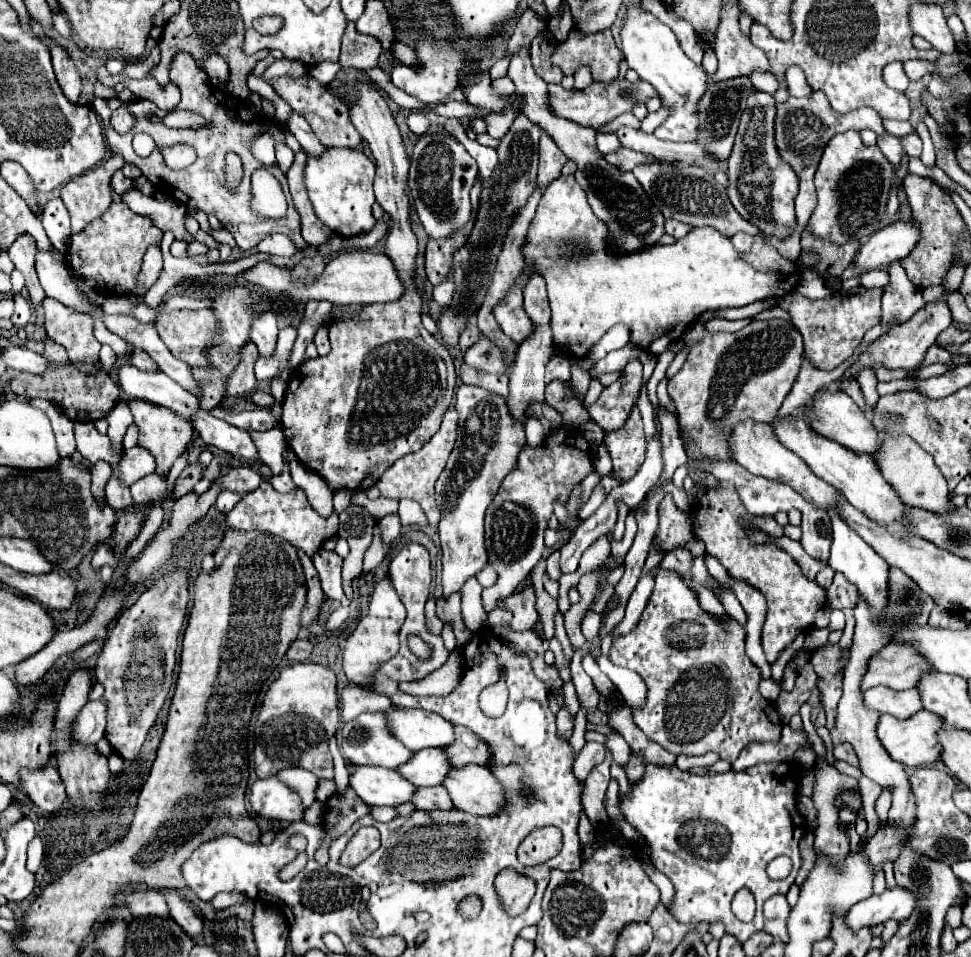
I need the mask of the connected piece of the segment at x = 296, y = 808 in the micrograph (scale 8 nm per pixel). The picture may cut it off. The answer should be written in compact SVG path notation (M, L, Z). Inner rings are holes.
M276 776L256 780L252 784L250 804L262 818L280 822L298 822L306 810L298 794L290 786L282 784Z

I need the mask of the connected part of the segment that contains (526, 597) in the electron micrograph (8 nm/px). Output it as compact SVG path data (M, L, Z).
M524 588L524 592L514 592L512 596L504 598L500 602L500 606L512 610L514 618L508 622L506 628L514 630L514 632L524 632L524 630L532 630L534 622L538 620L538 612L534 608L534 590L532 588Z

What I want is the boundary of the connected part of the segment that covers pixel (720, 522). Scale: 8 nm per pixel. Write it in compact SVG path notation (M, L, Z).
M720 482L718 488L708 488L706 494L694 506L692 520L694 534L706 544L706 552L716 556L734 580L744 580L758 588L768 600L768 618L762 630L762 648L770 664L774 664L782 650L804 630L814 624L814 614L826 606L826 590L816 580L806 580L800 566L788 552L776 544L756 544L748 538L746 528L740 524L740 516L748 516L742 510L742 502L732 482Z

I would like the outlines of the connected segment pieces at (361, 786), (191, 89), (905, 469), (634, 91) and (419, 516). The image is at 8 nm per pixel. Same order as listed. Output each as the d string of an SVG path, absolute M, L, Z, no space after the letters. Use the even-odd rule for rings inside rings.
M356 766L350 786L370 806L400 806L410 802L416 792L416 786L396 770L380 766Z
M178 52L174 54L172 58L172 66L170 66L170 82L176 84L180 88L180 94L182 94L182 100L178 104L178 108L186 108L186 110L192 110L192 112L198 112L200 116L212 120L212 126L210 128L202 128L202 130L172 130L168 128L166 124L158 122L158 124L150 124L148 122L148 116L150 114L156 114L158 118L164 118L168 112L166 110L160 110L156 104L150 102L150 112L146 108L142 108L142 104L132 104L132 112L134 116L138 118L136 126L120 136L112 124L110 124L110 116L116 108L122 108L126 106L122 100L100 100L100 98L94 98L92 102L92 108L94 112L102 118L104 122L104 132L106 132L106 142L108 142L108 148L114 152L114 154L122 154L126 158L126 162L130 164L136 164L142 174L154 184L158 186L156 190L158 192L164 192L166 196L172 196L176 198L178 202L182 202L184 206L190 206L190 208L200 208L204 210L206 214L214 214L220 224L234 236L238 248L242 250L250 250L254 246L258 246L266 236L270 234L286 234L300 252L304 252L308 248L308 244L302 240L300 236L300 216L292 204L292 196L288 194L288 182L286 182L286 176L278 170L278 166L270 166L272 174L278 178L278 182L282 184L282 190L286 194L286 202L288 202L288 210L282 218L266 218L266 216L260 216L260 214L254 214L250 210L250 200L252 200L252 192L250 192L250 176L254 170L262 168L262 164L250 154L250 144L248 144L248 138L246 136L256 136L262 128L266 128L268 122L262 122L262 118L250 110L250 106L242 104L244 100L238 100L234 98L232 94L224 92L224 90L218 90L214 86L210 86L208 82L208 76L196 66L194 58L186 52ZM138 132L146 132L154 138L156 142L156 150L148 156L148 158L140 158L136 156L136 152L132 150L132 138L134 134ZM188 132L192 132L194 136L188 136ZM174 144L188 144L196 150L198 158L194 164L190 164L190 168L184 168L184 170L172 170L166 166L164 162L164 156L162 156L162 148L164 146L174 146ZM228 152L234 152L242 158L242 166L244 166L244 176L240 180L240 186L236 188L236 192L228 192L226 188L226 178L224 178L224 166L226 166L226 154ZM206 184L206 186L204 186Z
M880 432L882 438L882 450L878 454L874 454L874 458L878 460L884 478L892 484L892 488L902 496L902 500L910 506L916 508L924 508L924 510L934 510L934 512L946 512L950 506L950 498L948 498L948 488L946 488L946 480L940 474L940 470L936 468L934 460L930 454L926 454L924 450L918 448L918 444L914 446L914 442L910 442L910 438L902 436L902 438L892 438L884 432Z
M638 80L638 82L614 82L614 84L598 84L598 82L592 82L586 90L564 90L562 86L548 86L550 90L550 110L554 110L554 114L558 114L560 118L566 118L566 120L572 120L580 126L590 126L594 130L598 130L602 124L608 124L610 120L614 120L616 116L624 114L624 112L630 112L632 106L636 102L646 102L650 96L656 96L656 90L644 82L644 80Z
M408 498L400 500L398 514L400 514L400 518L402 518L402 526L410 526L410 524L426 526L426 524L428 524L428 520L426 520L426 516L424 516L420 504L414 502L414 500L408 500Z

